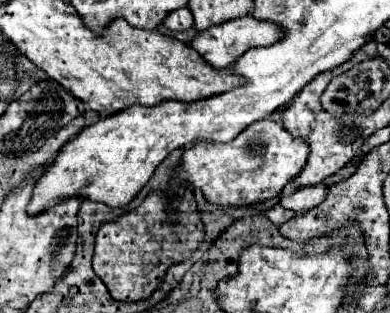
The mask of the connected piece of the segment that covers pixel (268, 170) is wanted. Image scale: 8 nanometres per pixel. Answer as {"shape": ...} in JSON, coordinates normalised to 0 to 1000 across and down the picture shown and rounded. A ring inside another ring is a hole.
{"shape":[[[659,383],[638,396],[603,447],[582,460],[505,454],[474,479],[454,569],[510,594],[536,645],[567,658],[649,652],[705,633],[726,594],[777,543],[792,492],[782,441],[756,441],[705,383]]]}

